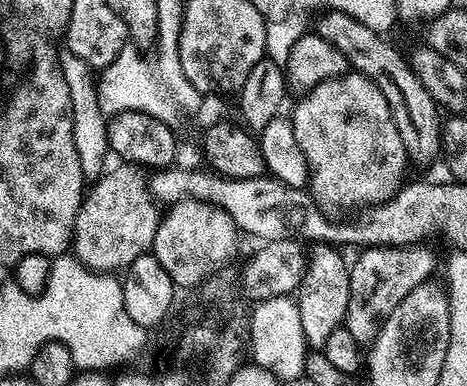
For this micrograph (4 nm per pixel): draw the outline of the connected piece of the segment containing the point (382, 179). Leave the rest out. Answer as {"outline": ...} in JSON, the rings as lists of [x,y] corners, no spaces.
{"outline":[[[349,71],[344,77],[319,83],[319,87],[304,94],[298,101],[301,102],[291,112],[293,130],[299,148],[303,151],[303,159],[307,159],[307,192],[322,213],[339,215],[335,213],[345,213],[348,209],[368,210],[392,200],[406,180],[407,158],[403,139],[399,139],[399,131],[395,127],[393,109],[387,99],[383,99],[383,91],[379,91],[379,87],[375,87],[369,77]]]}

